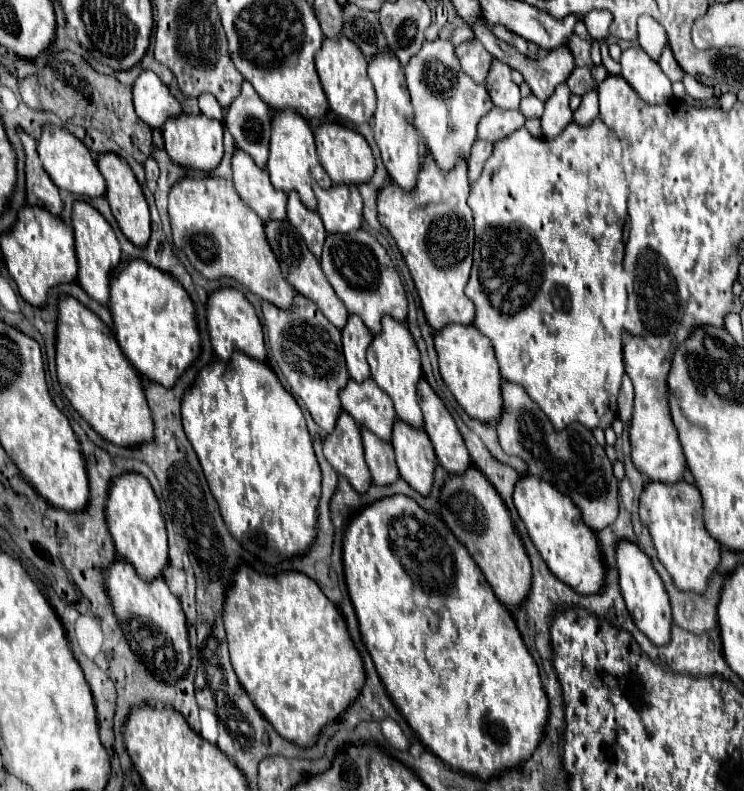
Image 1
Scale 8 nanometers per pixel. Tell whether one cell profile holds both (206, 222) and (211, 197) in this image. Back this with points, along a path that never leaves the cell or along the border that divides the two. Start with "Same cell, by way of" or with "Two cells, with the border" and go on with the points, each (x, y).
Same cell, by way of (199, 208)

